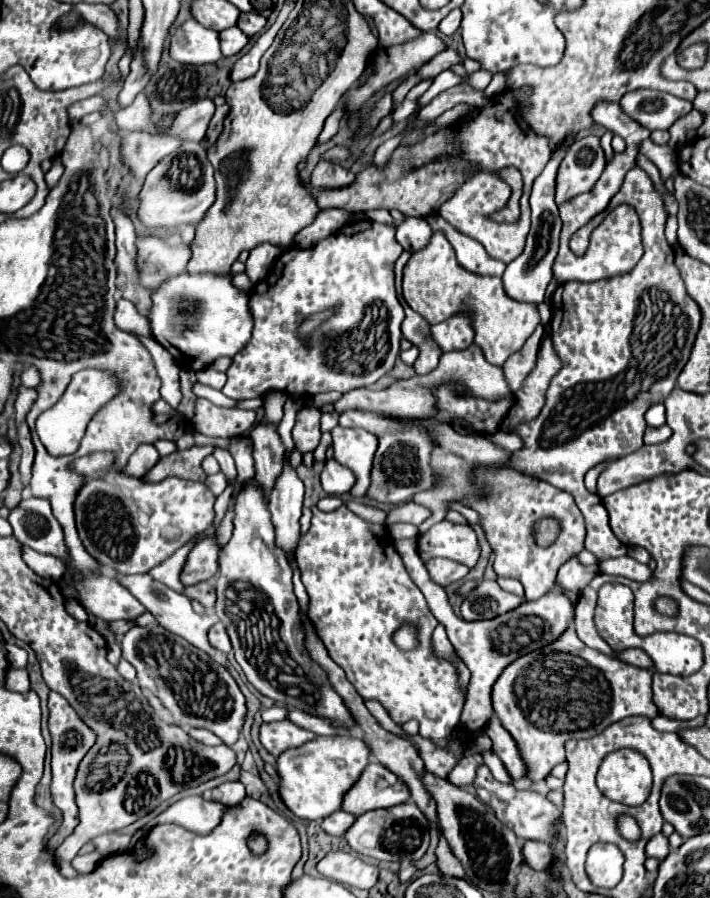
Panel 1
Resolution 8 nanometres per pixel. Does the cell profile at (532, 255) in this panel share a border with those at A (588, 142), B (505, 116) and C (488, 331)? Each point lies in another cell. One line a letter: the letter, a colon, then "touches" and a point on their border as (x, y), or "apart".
A: touches (556, 174)
B: touches (530, 207)
C: touches (511, 297)

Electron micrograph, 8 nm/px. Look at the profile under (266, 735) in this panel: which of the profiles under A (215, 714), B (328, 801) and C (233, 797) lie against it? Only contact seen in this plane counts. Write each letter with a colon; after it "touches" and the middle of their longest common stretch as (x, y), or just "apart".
A: apart
B: touches (297, 745)
C: apart

